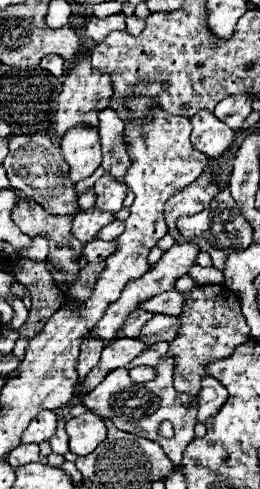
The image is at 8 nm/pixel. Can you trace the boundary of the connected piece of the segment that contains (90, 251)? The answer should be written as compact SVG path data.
M92 240L84 246L84 258L88 262L102 262L106 256L110 256L116 248L116 242L104 242L104 240Z

